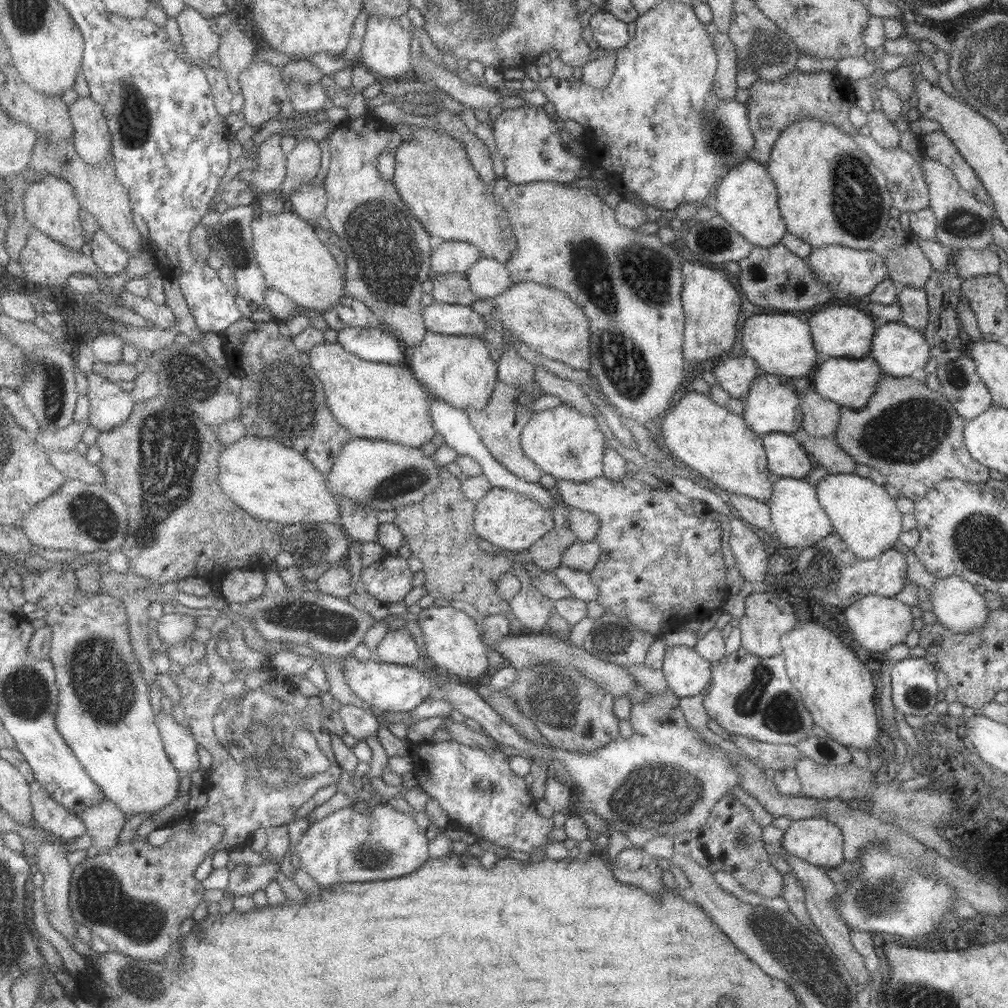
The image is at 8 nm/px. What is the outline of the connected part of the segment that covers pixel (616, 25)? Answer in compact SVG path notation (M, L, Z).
M611 12L593 14L589 27L593 30L594 38L600 48L616 51L631 41L628 35L628 23L622 22Z

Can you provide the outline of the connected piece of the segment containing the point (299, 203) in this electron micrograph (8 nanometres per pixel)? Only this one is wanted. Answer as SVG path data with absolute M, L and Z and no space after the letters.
M312 183L304 185L301 189L296 189L287 197L289 208L309 220L318 227L316 220L321 214L325 214L329 205L329 192L325 185L319 186Z

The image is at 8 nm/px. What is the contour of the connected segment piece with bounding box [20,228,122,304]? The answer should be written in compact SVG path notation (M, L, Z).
M32 229L30 237L28 237L28 243L22 250L20 262L26 273L25 283L51 284L52 286L70 284L71 278L78 273L92 274L99 277L102 288L106 289L105 294L111 296L112 304L122 304L119 301L122 294L116 292L110 286L113 275L105 275L93 255L84 254L82 249L70 248L40 229Z

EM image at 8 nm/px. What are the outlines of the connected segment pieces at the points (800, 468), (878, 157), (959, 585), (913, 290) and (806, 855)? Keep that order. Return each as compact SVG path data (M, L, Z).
M783 432L768 433L762 435L763 445L767 454L768 470L774 476L806 479L815 465L811 454L798 442L794 434Z
M859 132L853 136L858 147L869 154L870 160L875 161L875 165L884 173L887 180L887 189L890 191L893 206L900 211L910 213L922 210L929 206L929 188L925 181L924 174L921 173L916 159L902 150L900 146L895 148L882 148L874 141L872 136L862 136Z
M938 578L929 595L937 622L954 634L967 634L988 623L988 605L976 586L963 578Z
M904 285L897 302L903 314L902 322L924 333L929 321L929 304L923 288Z
M821 817L792 821L780 843L792 857L813 866L833 869L846 863L842 830Z

